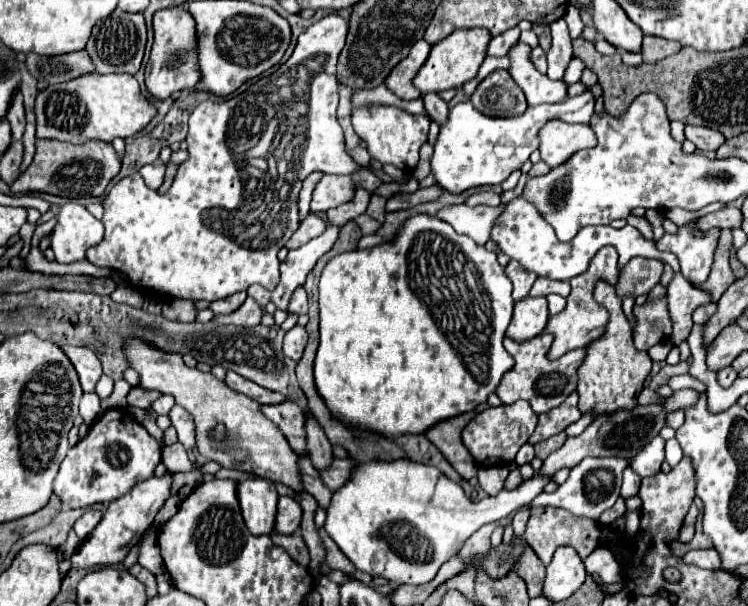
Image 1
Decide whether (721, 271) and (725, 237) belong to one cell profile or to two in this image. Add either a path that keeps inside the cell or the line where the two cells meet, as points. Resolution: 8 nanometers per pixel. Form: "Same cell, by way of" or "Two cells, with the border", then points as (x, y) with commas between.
Same cell, by way of (721, 254)

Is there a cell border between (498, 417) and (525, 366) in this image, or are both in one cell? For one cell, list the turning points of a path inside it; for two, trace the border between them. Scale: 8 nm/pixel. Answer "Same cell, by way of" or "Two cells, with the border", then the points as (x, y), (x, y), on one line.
Two cells, with the border (503, 405), (514, 404), (514, 402), (521, 399), (527, 400), (532, 410), (538, 415)

